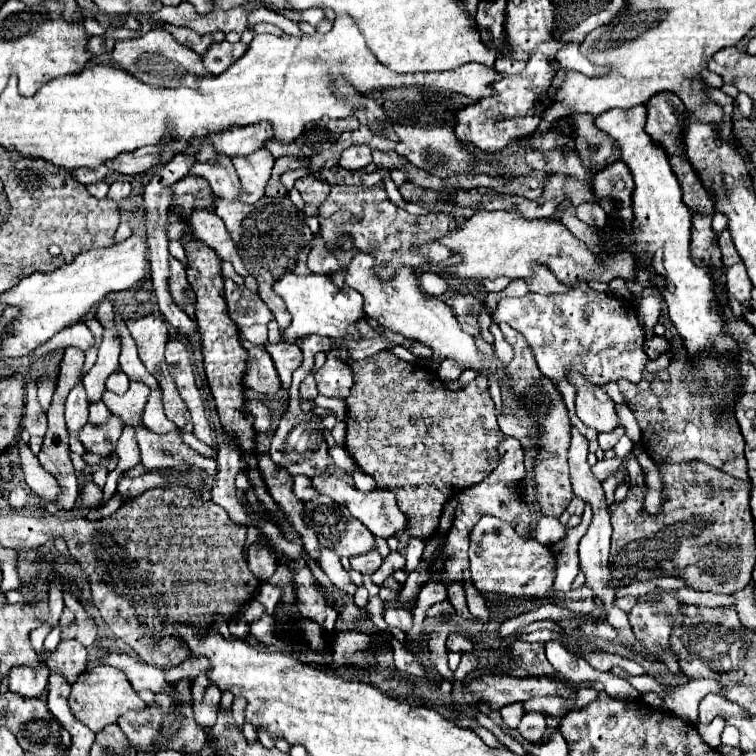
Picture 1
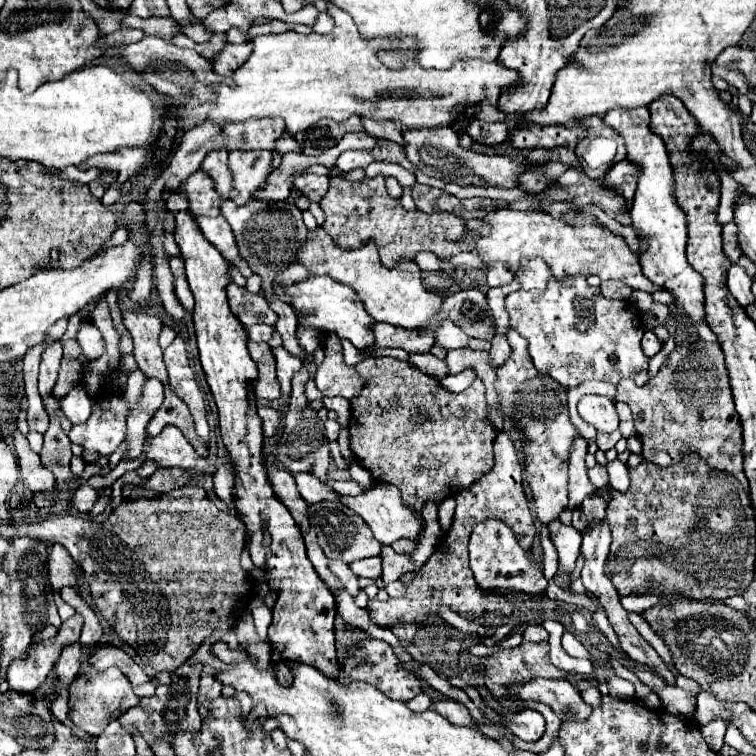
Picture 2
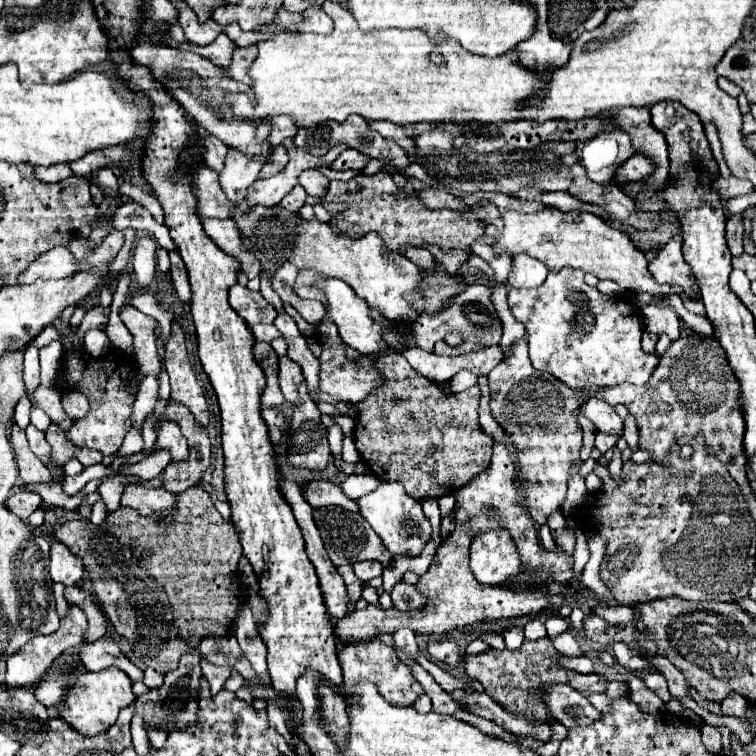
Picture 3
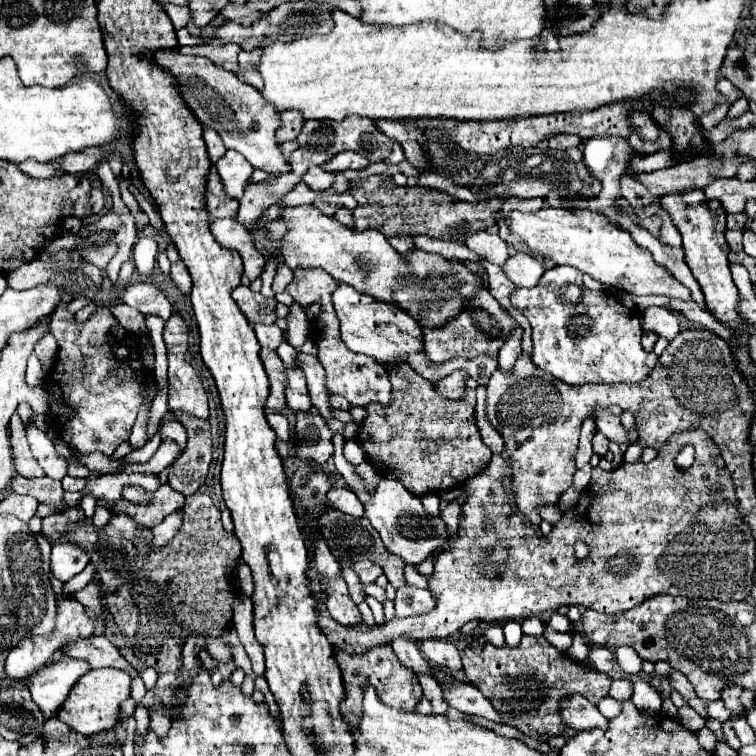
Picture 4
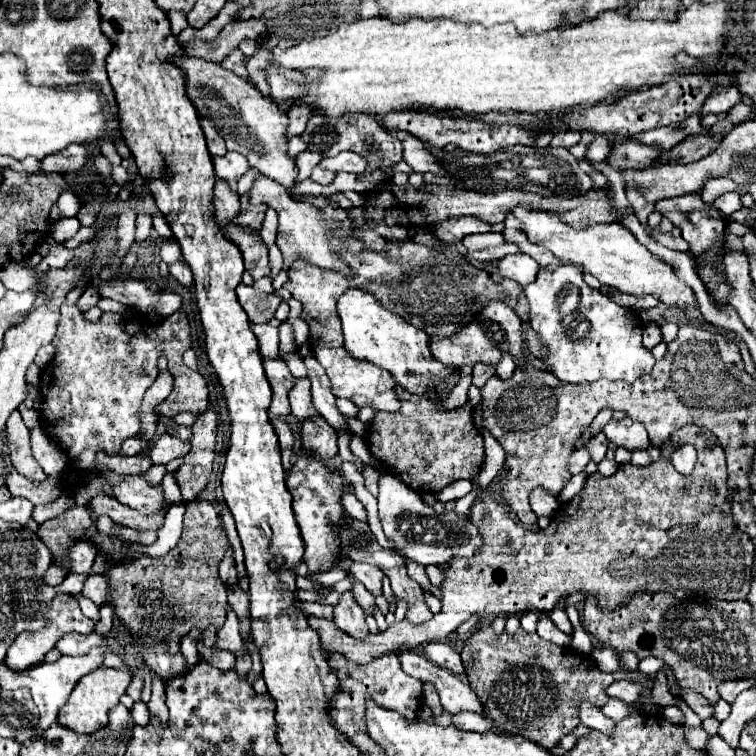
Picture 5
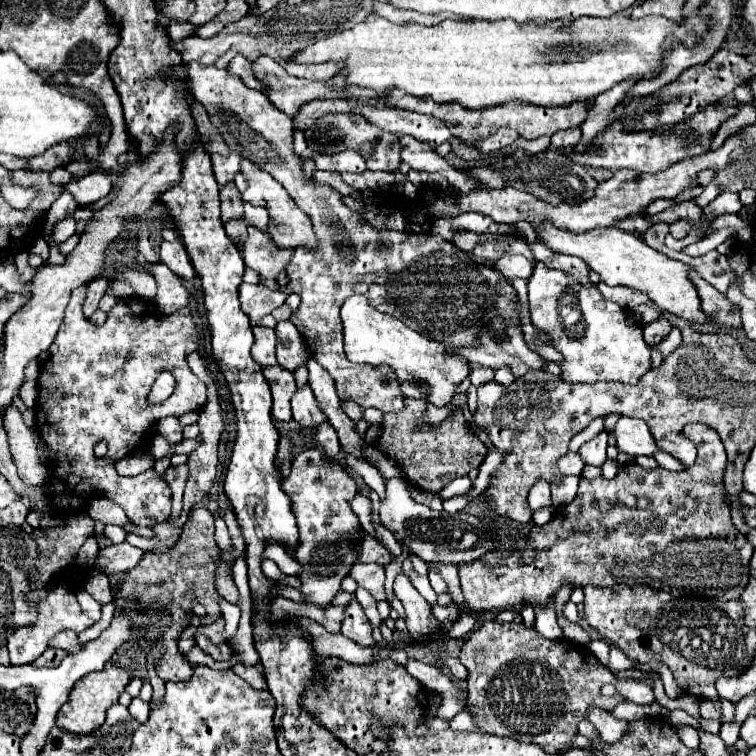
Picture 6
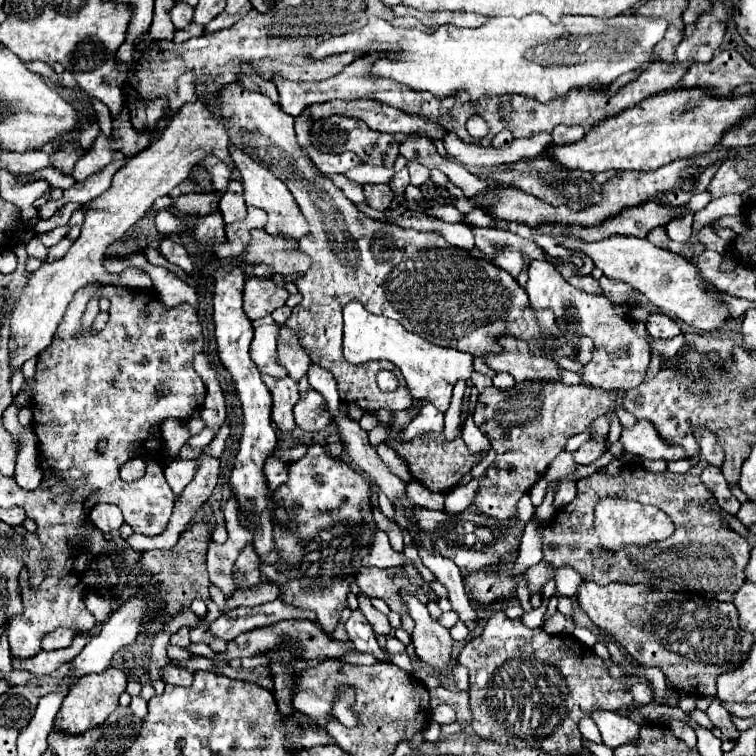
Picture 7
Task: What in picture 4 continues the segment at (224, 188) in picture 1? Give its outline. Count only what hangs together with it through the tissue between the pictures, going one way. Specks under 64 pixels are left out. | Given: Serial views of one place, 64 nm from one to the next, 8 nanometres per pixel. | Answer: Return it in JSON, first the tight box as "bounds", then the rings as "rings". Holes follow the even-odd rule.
{"bounds":[204,128,226,164],"rings":[[[204,128],[204,140],[206,140],[206,148],[208,148],[208,154],[210,154],[212,164],[216,164],[216,160],[226,152],[226,148],[224,148],[220,136],[214,130]]]}

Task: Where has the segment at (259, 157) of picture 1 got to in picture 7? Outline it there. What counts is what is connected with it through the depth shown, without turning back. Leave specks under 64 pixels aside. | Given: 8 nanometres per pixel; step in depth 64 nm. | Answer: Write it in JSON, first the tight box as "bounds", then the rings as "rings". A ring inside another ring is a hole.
{"bounds":[200,156,232,190],"rings":[[[206,156],[200,164],[206,168],[206,172],[208,172],[208,176],[210,176],[210,184],[212,184],[210,188],[212,188],[212,190],[226,188],[228,180],[230,180],[230,176],[232,176],[232,170],[230,170],[222,160],[218,160],[216,156]]]}

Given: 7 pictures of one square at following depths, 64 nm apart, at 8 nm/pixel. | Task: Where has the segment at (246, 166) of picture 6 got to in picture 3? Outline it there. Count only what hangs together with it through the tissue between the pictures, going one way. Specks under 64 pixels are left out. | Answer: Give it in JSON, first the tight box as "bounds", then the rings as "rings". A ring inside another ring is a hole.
{"bounds":[290,214,420,320],"rings":[[[298,214],[298,218],[300,222],[296,228],[296,242],[292,244],[290,256],[290,262],[296,268],[312,268],[322,276],[332,276],[346,282],[372,308],[388,316],[388,320],[400,320],[402,316],[410,316],[414,320],[420,316],[420,312],[402,298],[404,292],[418,290],[420,270],[414,262],[398,252],[388,252],[384,240],[376,232],[368,232],[354,240],[344,232],[336,232],[336,228],[332,228],[328,222],[320,222],[316,216],[312,220],[304,220]]]}

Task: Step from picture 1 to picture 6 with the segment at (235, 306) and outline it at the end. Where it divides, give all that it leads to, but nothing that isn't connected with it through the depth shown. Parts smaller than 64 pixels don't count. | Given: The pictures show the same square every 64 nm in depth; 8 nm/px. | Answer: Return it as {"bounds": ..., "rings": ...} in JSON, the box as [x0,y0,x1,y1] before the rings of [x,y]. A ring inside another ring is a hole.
{"bounds":[240,284,286,322],"rings":[[[240,284],[240,304],[250,322],[256,322],[270,314],[274,308],[282,306],[286,294],[280,290],[270,290],[264,284]]]}

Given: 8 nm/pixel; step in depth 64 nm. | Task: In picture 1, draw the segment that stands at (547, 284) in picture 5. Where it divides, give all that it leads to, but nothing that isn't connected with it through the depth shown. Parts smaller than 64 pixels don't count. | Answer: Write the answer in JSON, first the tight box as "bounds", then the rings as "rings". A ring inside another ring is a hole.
{"bounds":[494,280,648,384],"rings":[[[584,280],[570,286],[566,294],[526,294],[522,298],[502,298],[498,304],[498,310],[494,314],[494,322],[506,322],[514,330],[518,330],[526,340],[534,354],[534,360],[540,368],[540,372],[554,380],[562,382],[568,380],[570,372],[578,372],[582,378],[590,380],[592,384],[606,384],[606,382],[618,382],[620,378],[626,378],[634,384],[638,384],[644,378],[644,368],[648,362],[648,356],[642,348],[644,344],[644,328],[640,332],[640,322],[636,316],[636,310],[632,302],[624,298],[608,298],[602,292],[592,290]]]}

